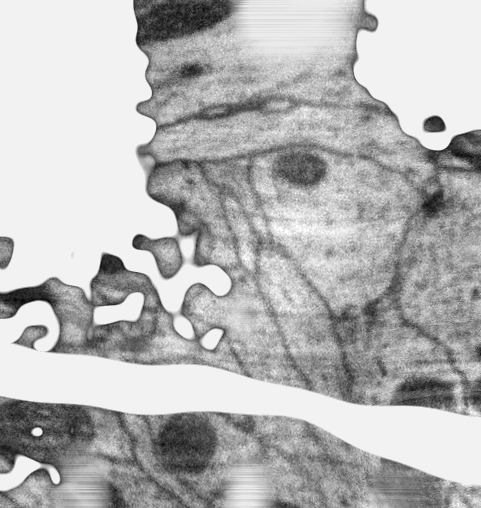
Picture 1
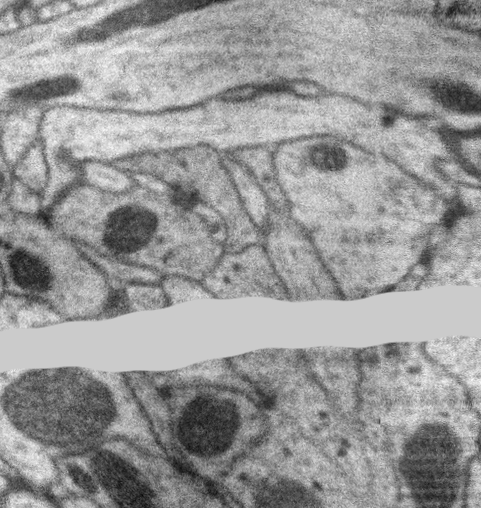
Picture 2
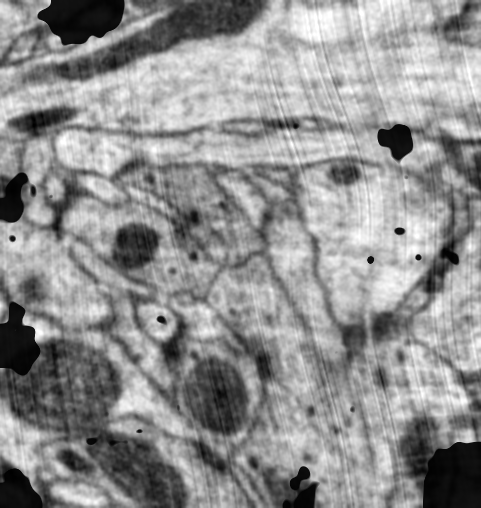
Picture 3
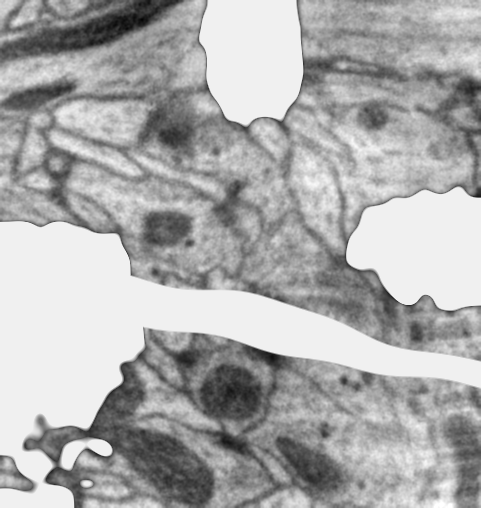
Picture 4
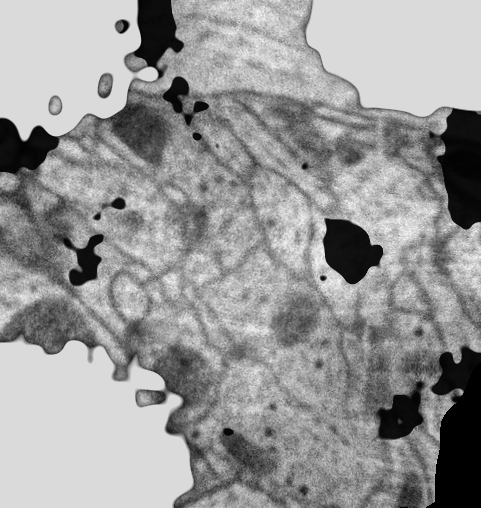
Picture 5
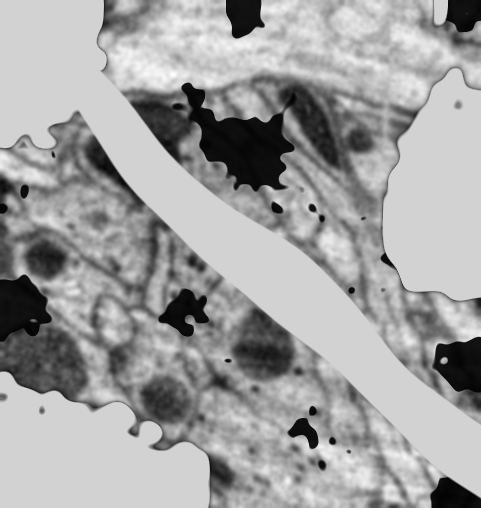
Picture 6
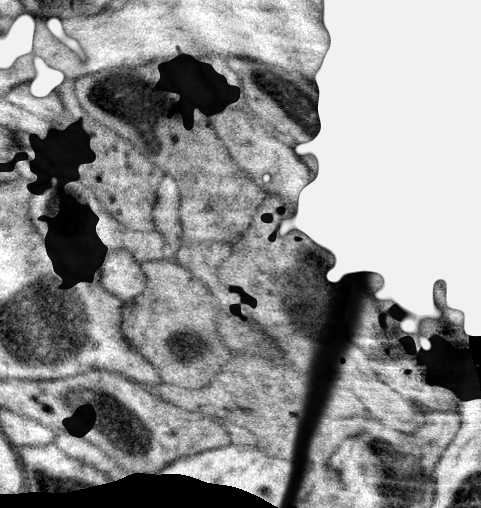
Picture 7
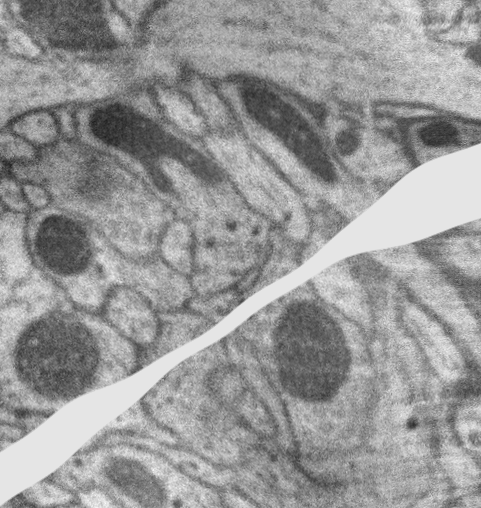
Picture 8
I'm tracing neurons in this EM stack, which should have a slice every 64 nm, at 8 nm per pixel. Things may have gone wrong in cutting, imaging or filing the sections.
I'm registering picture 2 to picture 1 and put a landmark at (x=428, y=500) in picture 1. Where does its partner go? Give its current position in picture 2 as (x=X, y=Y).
(x=449, y=482)

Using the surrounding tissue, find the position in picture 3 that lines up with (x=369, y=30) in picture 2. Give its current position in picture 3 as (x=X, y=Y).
(x=365, y=61)

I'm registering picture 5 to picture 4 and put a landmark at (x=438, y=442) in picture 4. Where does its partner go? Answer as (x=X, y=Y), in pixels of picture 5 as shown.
(x=382, y=455)

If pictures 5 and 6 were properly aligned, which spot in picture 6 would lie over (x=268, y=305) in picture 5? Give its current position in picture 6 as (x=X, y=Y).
(x=238, y=334)

